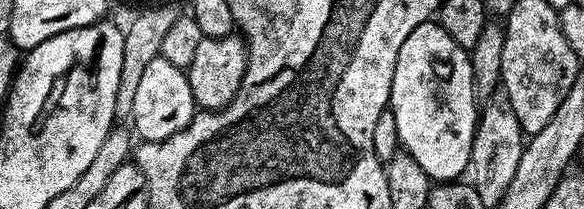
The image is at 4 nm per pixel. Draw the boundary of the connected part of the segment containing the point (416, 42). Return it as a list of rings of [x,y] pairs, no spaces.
[[[439,21],[418,24],[418,28],[406,36],[402,48],[398,48],[388,106],[394,112],[394,124],[398,124],[403,153],[418,160],[429,178],[437,183],[450,182],[469,169],[478,121],[472,60],[469,51],[450,40],[450,32],[446,32]]]

